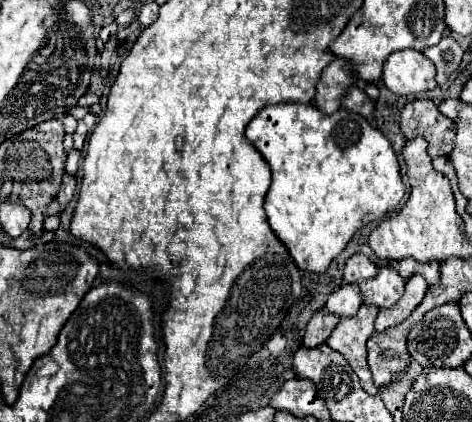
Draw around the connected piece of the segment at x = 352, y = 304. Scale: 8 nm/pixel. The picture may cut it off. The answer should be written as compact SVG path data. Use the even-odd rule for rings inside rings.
M355 283L343 285L337 291L333 291L325 305L329 313L335 313L339 317L353 317L359 307L361 307L361 293L359 293L359 285Z

